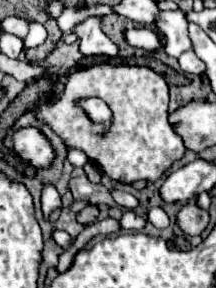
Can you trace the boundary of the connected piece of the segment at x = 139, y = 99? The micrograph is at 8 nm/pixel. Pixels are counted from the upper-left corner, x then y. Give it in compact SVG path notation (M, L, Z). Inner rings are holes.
M95 64L77 74L71 74L65 84L65 94L51 108L41 110L41 118L45 118L55 134L67 144L87 154L91 162L95 162L103 174L107 174L113 182L133 184L135 180L155 182L163 176L163 172L185 154L185 146L181 138L173 132L167 116L169 106L169 86L161 74L145 66L127 66L127 64ZM97 94L109 102L113 110L113 126L107 130L103 126L93 126L81 110L77 110L75 100Z

